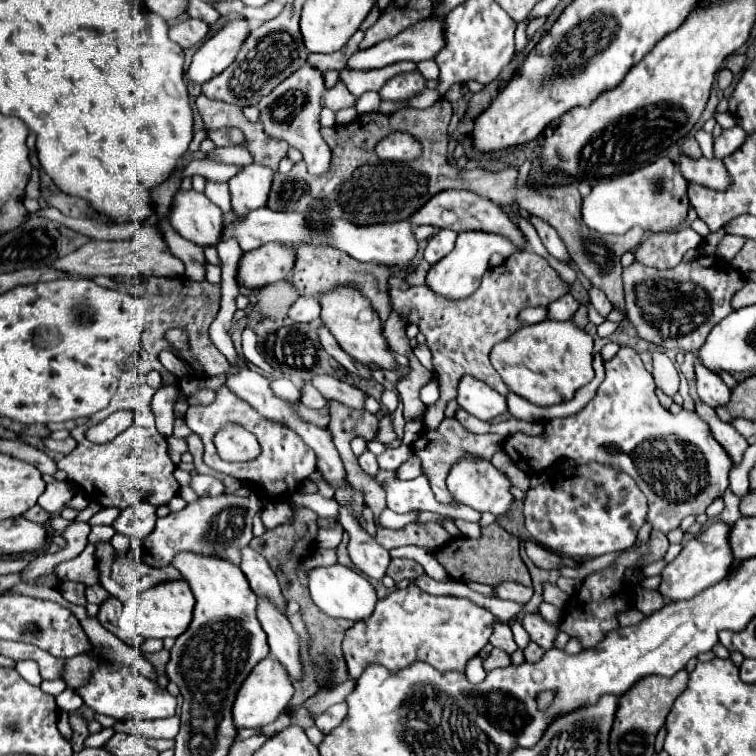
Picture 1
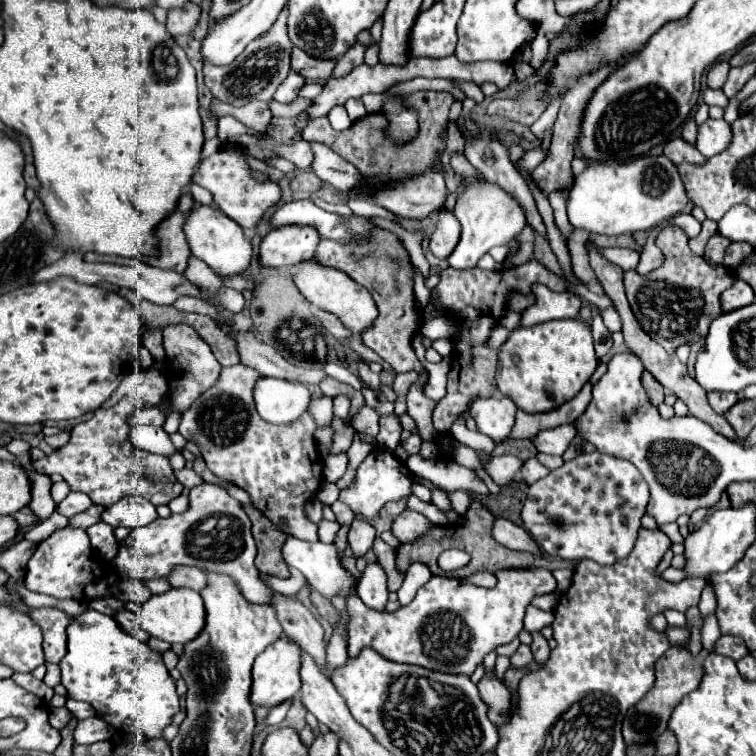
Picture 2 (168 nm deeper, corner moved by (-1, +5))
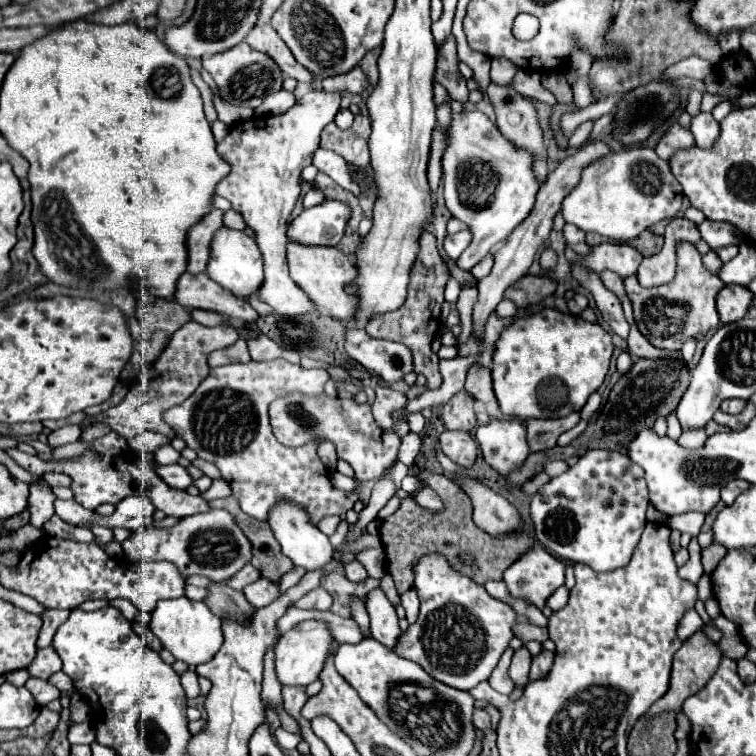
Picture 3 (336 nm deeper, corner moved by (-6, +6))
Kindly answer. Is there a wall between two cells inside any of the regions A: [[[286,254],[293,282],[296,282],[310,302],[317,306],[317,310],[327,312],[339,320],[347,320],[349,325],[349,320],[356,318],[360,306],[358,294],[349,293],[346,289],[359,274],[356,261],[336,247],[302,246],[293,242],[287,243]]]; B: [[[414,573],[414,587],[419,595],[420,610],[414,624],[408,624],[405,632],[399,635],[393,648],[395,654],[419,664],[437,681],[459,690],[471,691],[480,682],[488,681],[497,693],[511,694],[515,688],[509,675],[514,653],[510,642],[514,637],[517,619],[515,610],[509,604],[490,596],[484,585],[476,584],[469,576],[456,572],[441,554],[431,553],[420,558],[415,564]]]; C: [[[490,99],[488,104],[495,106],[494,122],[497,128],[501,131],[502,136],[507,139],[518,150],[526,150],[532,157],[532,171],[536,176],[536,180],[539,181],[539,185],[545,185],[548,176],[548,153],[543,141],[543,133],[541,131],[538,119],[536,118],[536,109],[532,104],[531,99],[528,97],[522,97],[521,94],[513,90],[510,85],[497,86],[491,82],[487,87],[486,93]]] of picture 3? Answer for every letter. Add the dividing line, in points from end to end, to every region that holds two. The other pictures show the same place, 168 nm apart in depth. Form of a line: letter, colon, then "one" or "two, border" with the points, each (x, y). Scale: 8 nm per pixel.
A: one
B: two, border (509, 646), (502, 652), (488, 680)
C: one

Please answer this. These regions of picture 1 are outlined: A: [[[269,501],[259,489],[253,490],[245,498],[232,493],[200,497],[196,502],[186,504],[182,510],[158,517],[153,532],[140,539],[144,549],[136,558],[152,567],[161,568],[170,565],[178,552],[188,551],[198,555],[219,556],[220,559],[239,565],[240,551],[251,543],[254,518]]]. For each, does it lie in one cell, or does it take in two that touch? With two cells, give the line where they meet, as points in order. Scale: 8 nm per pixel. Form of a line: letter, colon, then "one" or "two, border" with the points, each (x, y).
A: one

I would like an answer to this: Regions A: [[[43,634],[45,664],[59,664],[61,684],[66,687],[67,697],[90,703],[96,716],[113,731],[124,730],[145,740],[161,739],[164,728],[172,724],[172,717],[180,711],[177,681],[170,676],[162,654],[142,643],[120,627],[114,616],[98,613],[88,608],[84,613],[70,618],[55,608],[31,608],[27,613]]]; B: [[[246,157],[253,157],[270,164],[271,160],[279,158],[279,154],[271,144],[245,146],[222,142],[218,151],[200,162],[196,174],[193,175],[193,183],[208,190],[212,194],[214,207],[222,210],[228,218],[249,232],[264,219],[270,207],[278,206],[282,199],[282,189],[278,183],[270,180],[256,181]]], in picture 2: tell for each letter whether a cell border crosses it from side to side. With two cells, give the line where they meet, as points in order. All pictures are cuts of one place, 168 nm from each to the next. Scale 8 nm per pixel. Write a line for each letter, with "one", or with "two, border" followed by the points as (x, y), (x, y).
A: two, border (72, 618), (65, 628), (66, 649), (59, 663)
B: one

